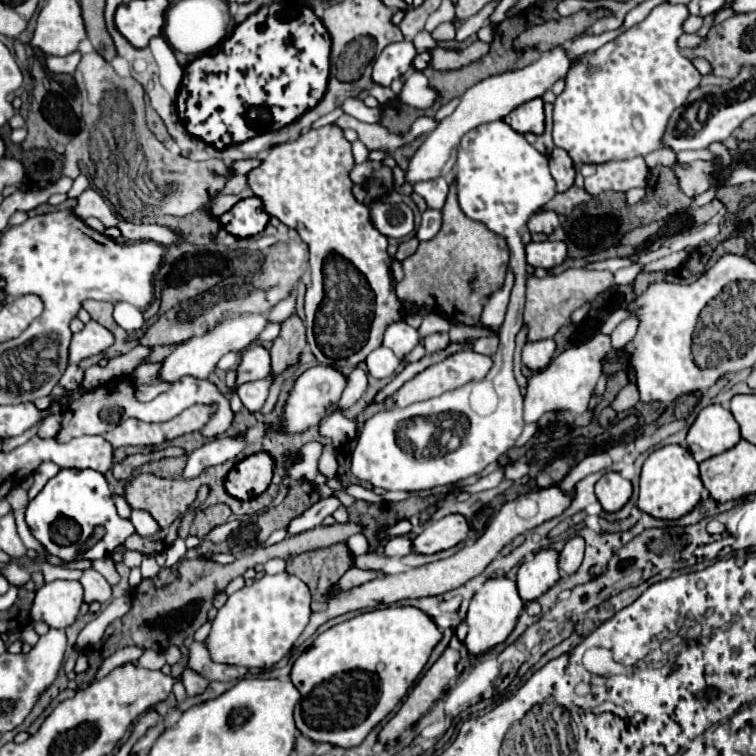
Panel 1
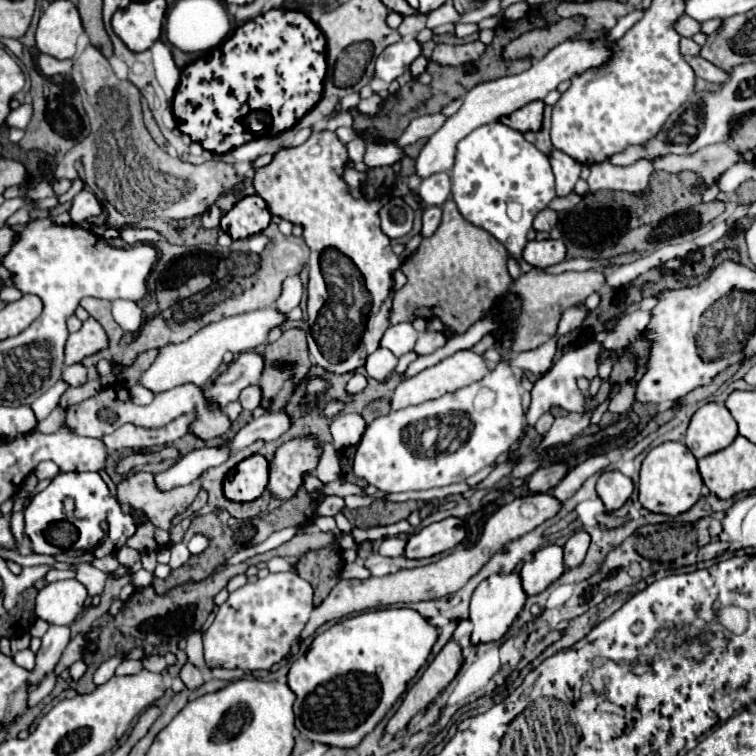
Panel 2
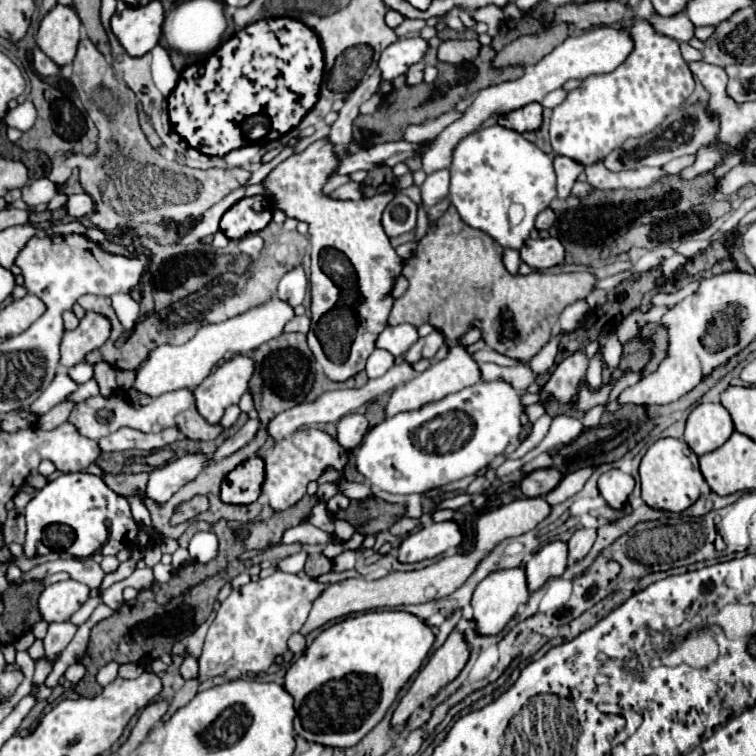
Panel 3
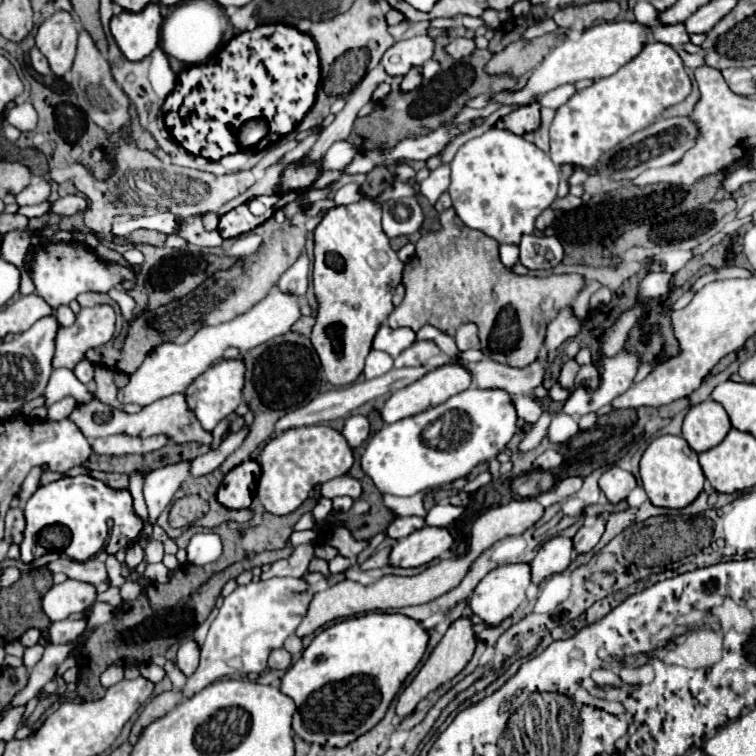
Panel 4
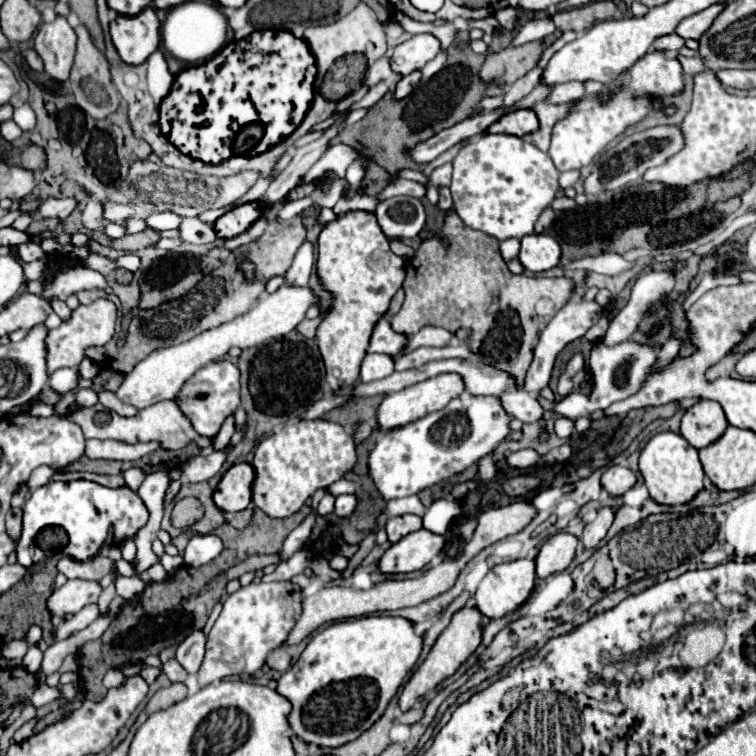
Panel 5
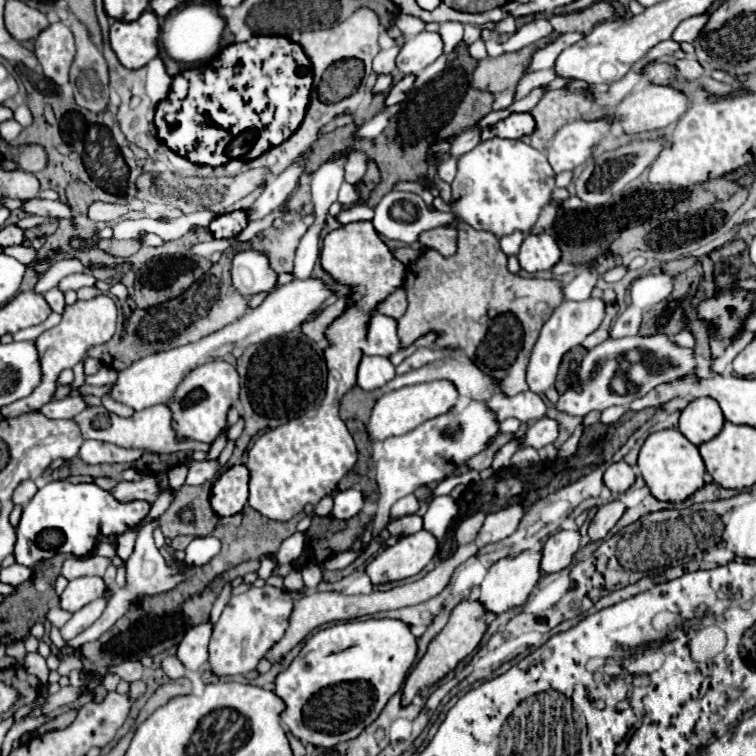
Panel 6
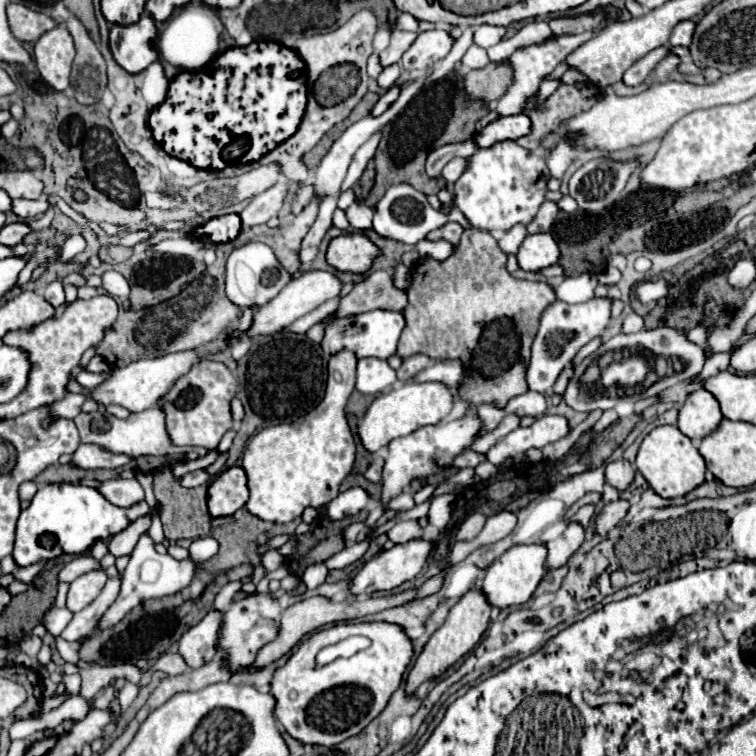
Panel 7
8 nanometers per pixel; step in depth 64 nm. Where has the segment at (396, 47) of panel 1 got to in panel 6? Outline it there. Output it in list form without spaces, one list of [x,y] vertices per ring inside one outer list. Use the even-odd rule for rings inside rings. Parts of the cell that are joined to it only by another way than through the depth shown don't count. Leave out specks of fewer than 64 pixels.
[[[420,32],[406,40],[396,56],[396,68],[402,74],[416,74],[442,54],[442,38],[438,32]]]

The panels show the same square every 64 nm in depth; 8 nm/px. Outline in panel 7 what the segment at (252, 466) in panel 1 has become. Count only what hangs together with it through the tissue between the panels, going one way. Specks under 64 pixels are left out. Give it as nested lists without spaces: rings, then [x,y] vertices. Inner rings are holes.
[[[232,466],[218,474],[208,488],[208,510],[216,516],[232,516],[248,500],[246,472],[240,466]]]

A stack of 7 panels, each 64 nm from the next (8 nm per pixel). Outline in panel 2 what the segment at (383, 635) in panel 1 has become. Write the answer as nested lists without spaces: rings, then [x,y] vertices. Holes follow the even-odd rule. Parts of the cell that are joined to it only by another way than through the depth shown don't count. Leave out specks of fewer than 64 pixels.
[[[412,608],[370,610],[336,622],[332,628],[318,634],[310,650],[302,654],[298,660],[294,660],[290,666],[288,686],[296,694],[296,728],[312,742],[322,742],[338,748],[358,746],[362,738],[374,730],[374,726],[406,692],[412,678],[426,664],[436,638],[438,630]]]

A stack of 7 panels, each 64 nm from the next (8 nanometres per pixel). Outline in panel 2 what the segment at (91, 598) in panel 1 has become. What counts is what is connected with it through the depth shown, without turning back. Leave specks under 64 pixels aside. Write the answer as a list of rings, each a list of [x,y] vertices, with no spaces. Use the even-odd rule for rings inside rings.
[[[88,562],[84,564],[78,564],[78,570],[76,570],[76,580],[82,582],[88,590],[90,596],[102,596],[104,594],[104,584],[106,584],[106,578],[108,574],[90,566]]]

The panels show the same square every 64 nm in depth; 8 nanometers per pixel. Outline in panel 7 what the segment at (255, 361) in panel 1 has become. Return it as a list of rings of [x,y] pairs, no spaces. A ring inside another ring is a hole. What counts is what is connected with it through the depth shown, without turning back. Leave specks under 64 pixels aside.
[[[202,360],[188,374],[178,378],[172,390],[158,402],[158,406],[166,412],[166,428],[172,442],[178,446],[204,446],[214,450],[226,430],[234,426],[230,400],[236,396],[236,388],[238,382],[232,370],[214,360]]]

